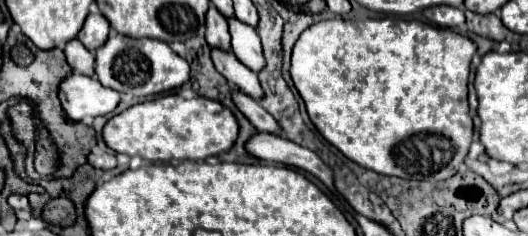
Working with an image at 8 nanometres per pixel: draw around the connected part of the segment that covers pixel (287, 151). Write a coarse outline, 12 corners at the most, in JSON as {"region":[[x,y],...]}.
{"region":[[256,133],[244,147],[258,159],[304,169],[336,191],[332,169],[282,135]]}

